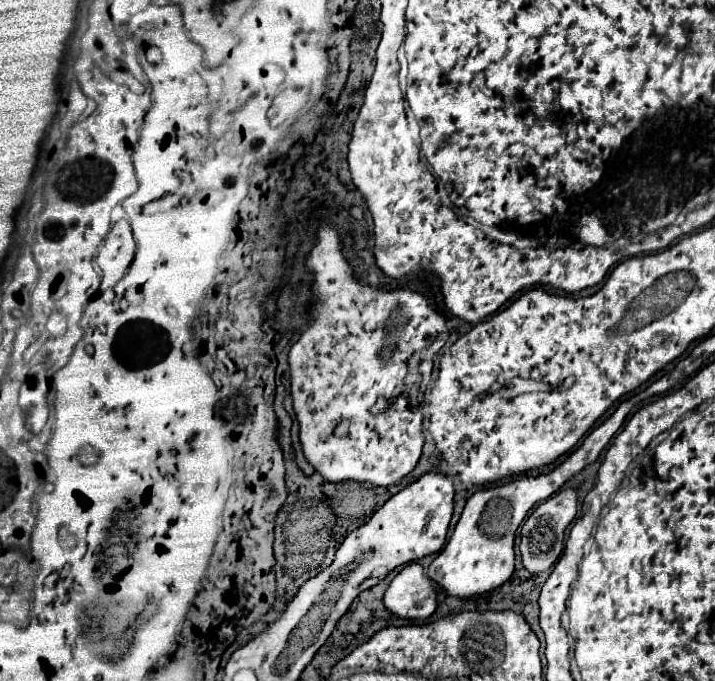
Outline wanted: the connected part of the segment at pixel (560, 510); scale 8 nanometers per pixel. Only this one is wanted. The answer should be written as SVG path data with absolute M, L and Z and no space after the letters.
M562 489L556 495L542 501L532 511L532 515L524 521L522 531L520 531L520 537L522 537L520 539L520 555L522 555L524 567L530 573L540 573L544 569L550 569L558 561L558 557L562 555L562 549L564 549L564 531L576 517L576 511L578 511L576 489Z

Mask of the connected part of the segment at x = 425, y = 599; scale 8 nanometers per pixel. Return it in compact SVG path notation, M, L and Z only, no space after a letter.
M408 563L384 593L384 605L396 617L428 619L436 609L436 583L420 563Z

